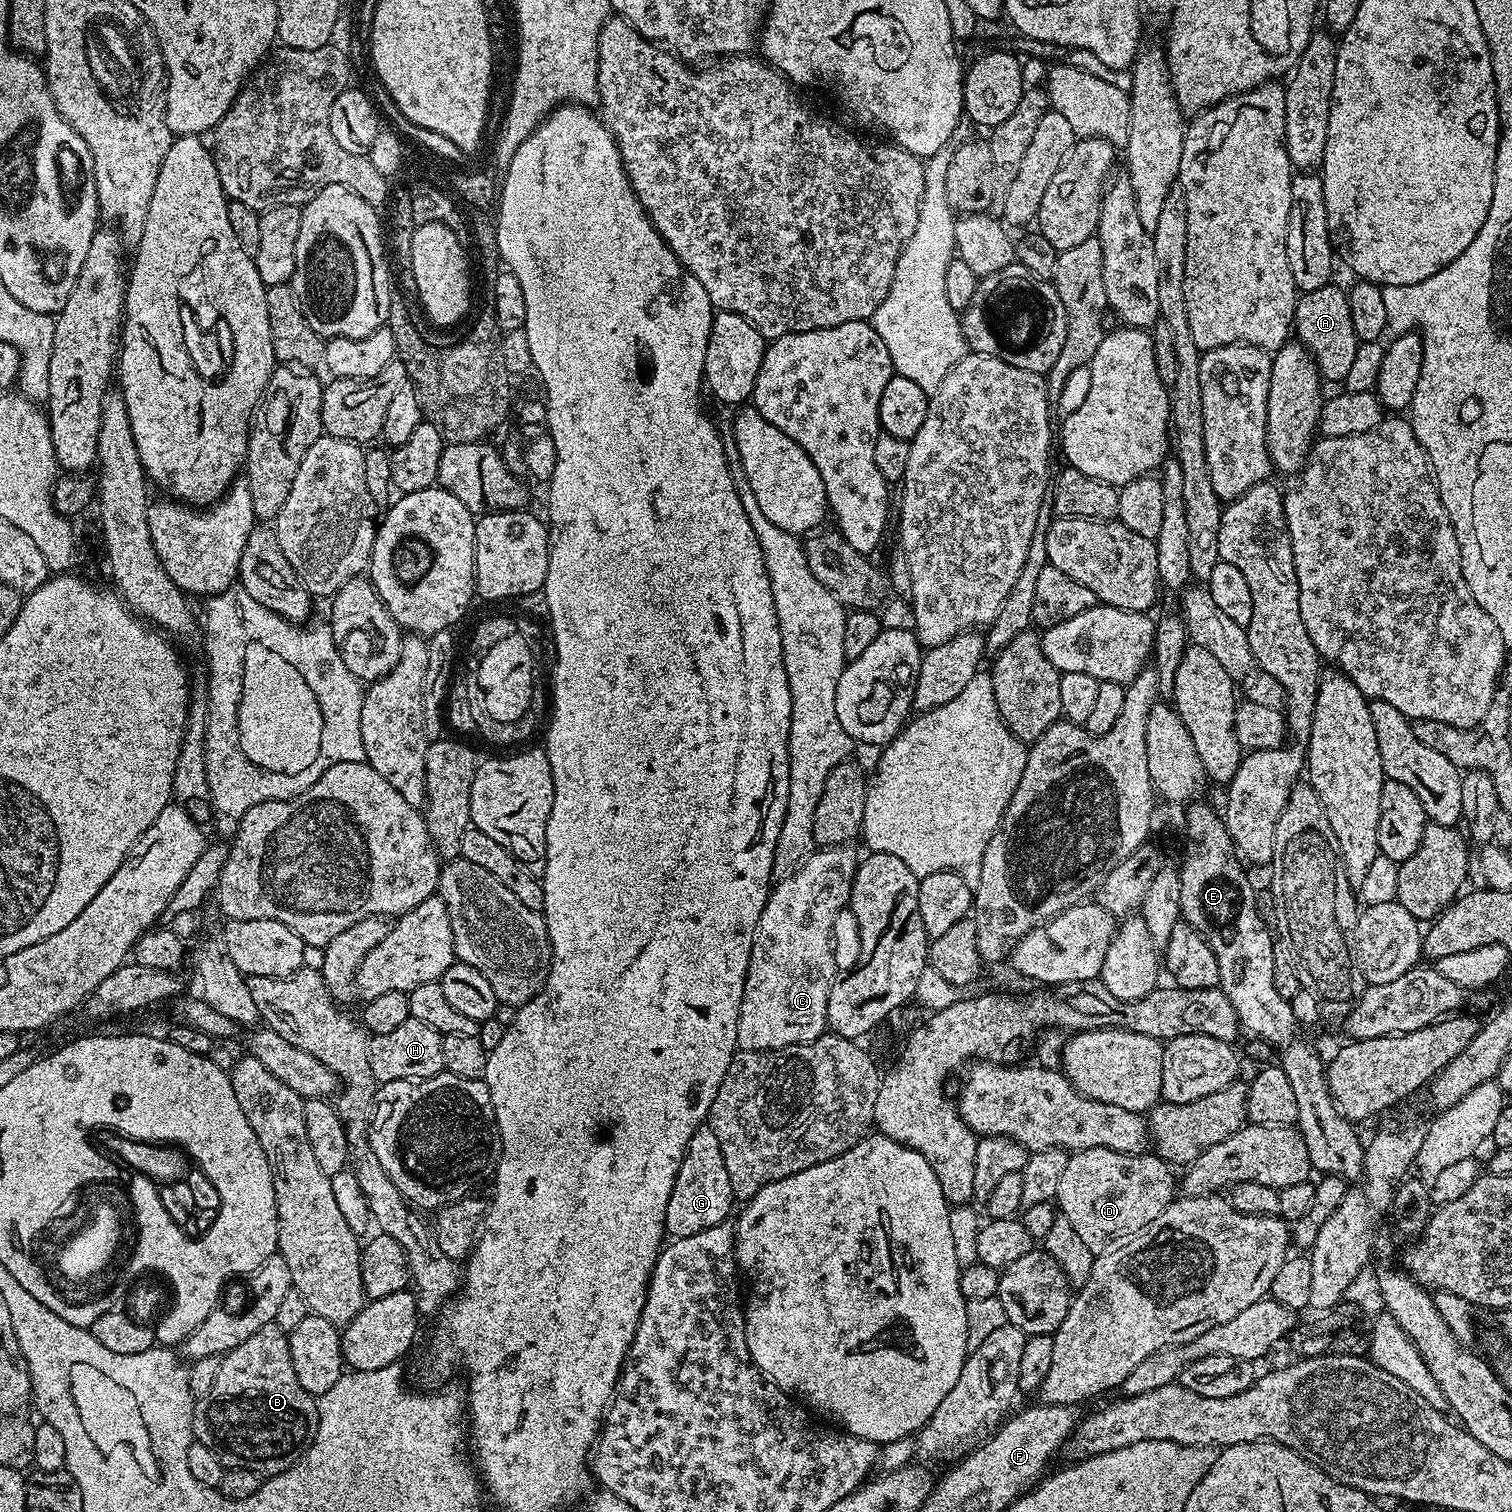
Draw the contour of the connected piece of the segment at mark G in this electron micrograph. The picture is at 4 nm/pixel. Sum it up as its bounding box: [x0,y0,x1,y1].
[664,1127,734,1238]

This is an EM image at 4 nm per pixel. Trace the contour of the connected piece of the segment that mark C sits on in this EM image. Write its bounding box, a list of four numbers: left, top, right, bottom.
[736,844,858,1052]

